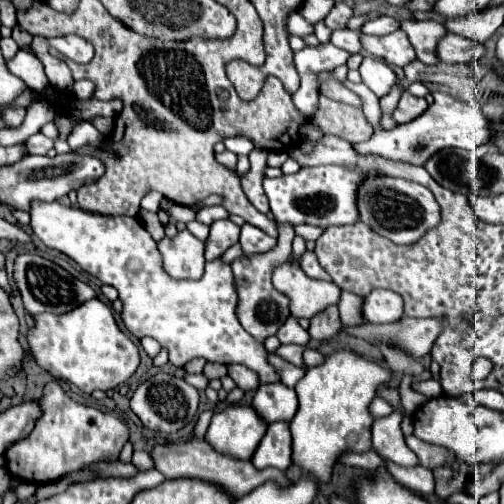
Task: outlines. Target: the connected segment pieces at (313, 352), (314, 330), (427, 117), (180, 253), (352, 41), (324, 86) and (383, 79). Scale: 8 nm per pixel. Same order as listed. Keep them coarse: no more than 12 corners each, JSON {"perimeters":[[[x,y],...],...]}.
{"perimeters":[[[307,347],[303,353],[307,367],[321,365],[325,355]],[[337,307],[311,319],[309,335],[327,341],[341,333]],[[435,91],[417,119],[353,143],[359,155],[423,167],[445,147],[489,143],[491,129]],[[187,229],[157,247],[173,279],[201,279],[203,241]],[[333,31],[331,43],[349,53],[361,53],[357,31]],[[337,81],[321,83],[321,93],[333,101],[363,109],[357,93]],[[365,55],[359,73],[377,97],[397,81],[385,61]]]}

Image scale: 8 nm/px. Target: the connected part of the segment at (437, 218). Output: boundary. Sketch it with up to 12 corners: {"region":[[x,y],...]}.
{"region":[[395,177],[359,189],[361,221],[397,245],[441,223],[433,193]]}

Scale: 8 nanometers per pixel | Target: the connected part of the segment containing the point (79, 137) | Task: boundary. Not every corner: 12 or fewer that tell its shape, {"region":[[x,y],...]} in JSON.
{"region":[[89,121],[67,137],[71,149],[101,143],[101,135]]}

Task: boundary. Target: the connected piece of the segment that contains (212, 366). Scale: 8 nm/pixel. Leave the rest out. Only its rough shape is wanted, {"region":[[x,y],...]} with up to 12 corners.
{"region":[[207,363],[203,375],[221,379],[227,375],[227,367],[221,363]]}

